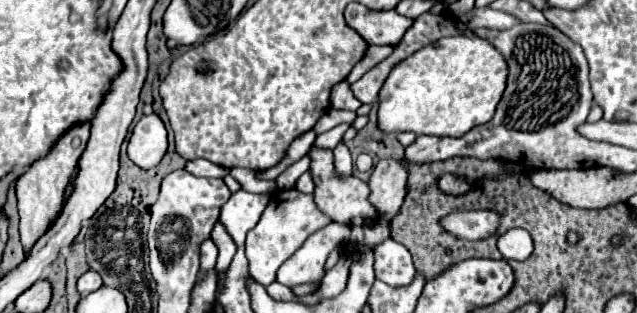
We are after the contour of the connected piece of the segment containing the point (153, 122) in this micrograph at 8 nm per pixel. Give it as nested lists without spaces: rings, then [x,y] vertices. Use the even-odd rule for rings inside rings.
[[[156,114],[142,116],[128,140],[128,158],[142,170],[154,168],[166,154],[166,128]]]

